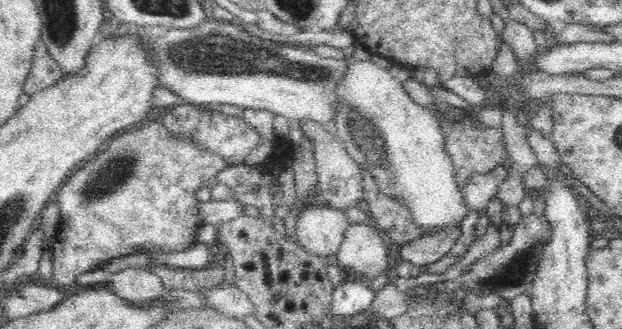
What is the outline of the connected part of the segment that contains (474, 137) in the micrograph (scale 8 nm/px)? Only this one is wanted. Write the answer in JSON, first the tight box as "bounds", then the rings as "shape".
{"bounds":[439,116,509,188],"shape":[[[474,116],[454,123],[439,118],[439,124],[445,137],[446,151],[451,155],[452,162],[456,166],[456,182],[458,187],[462,188],[468,178],[474,175],[490,172],[489,170],[493,170],[502,161],[507,163],[508,170],[509,158],[507,157],[505,144],[503,144],[504,131],[502,131],[502,128],[488,128],[478,120],[475,120]]]}

